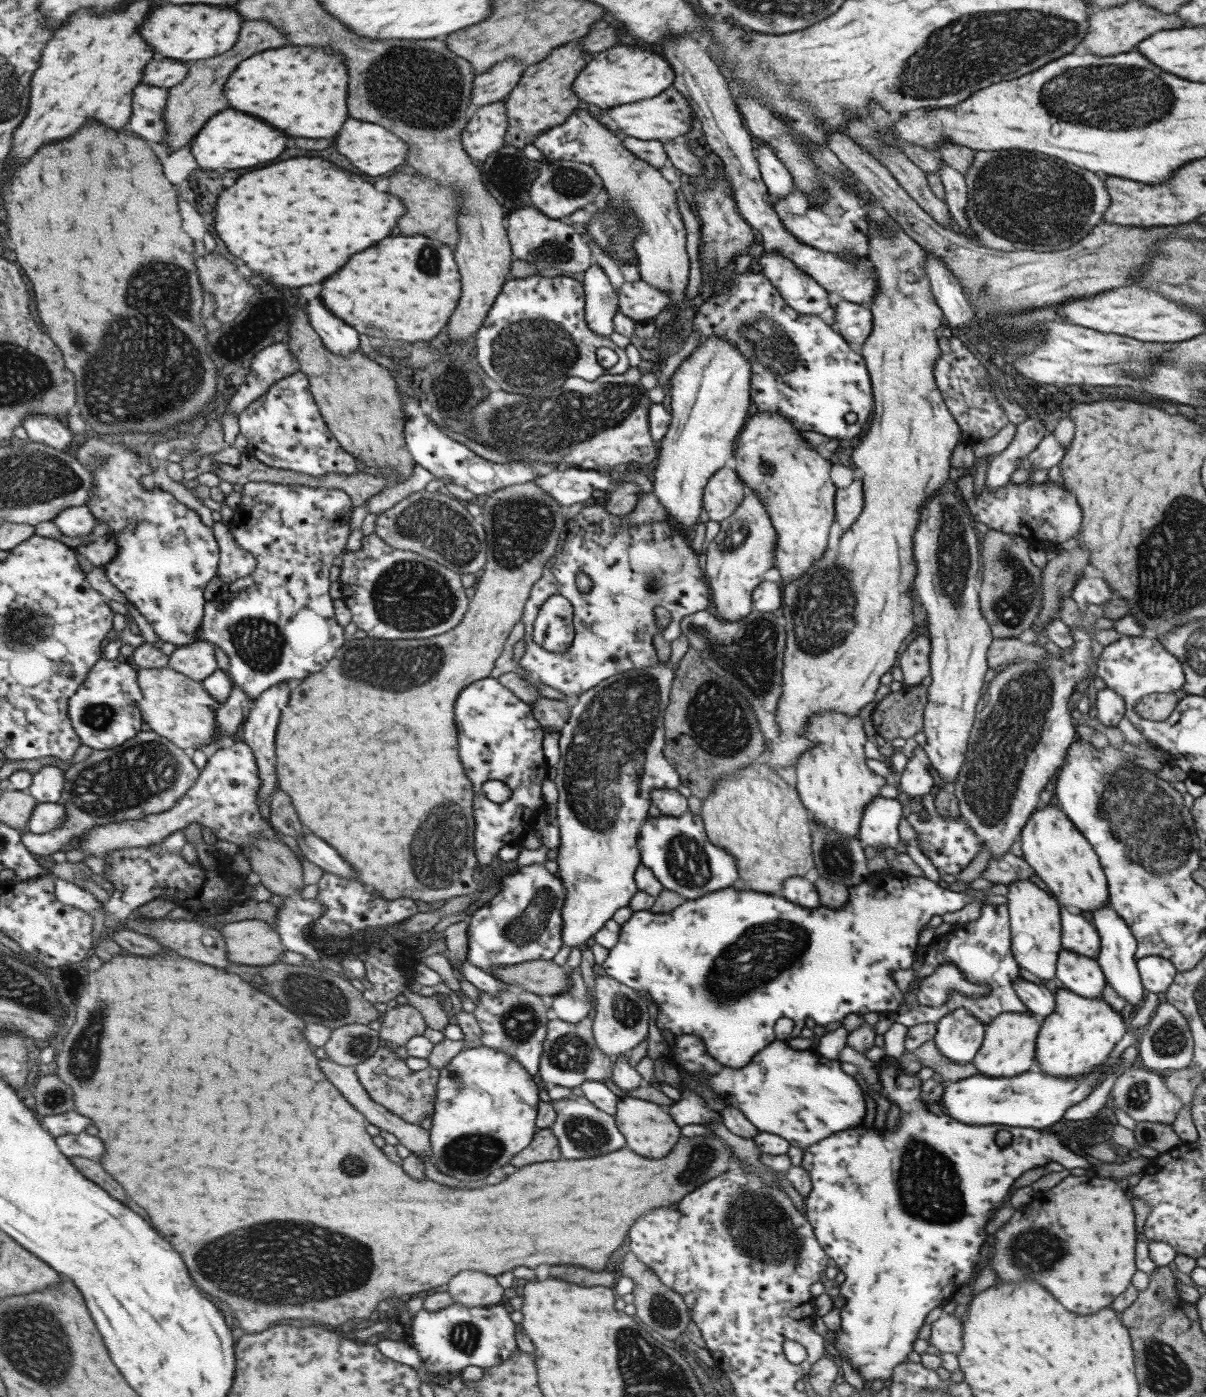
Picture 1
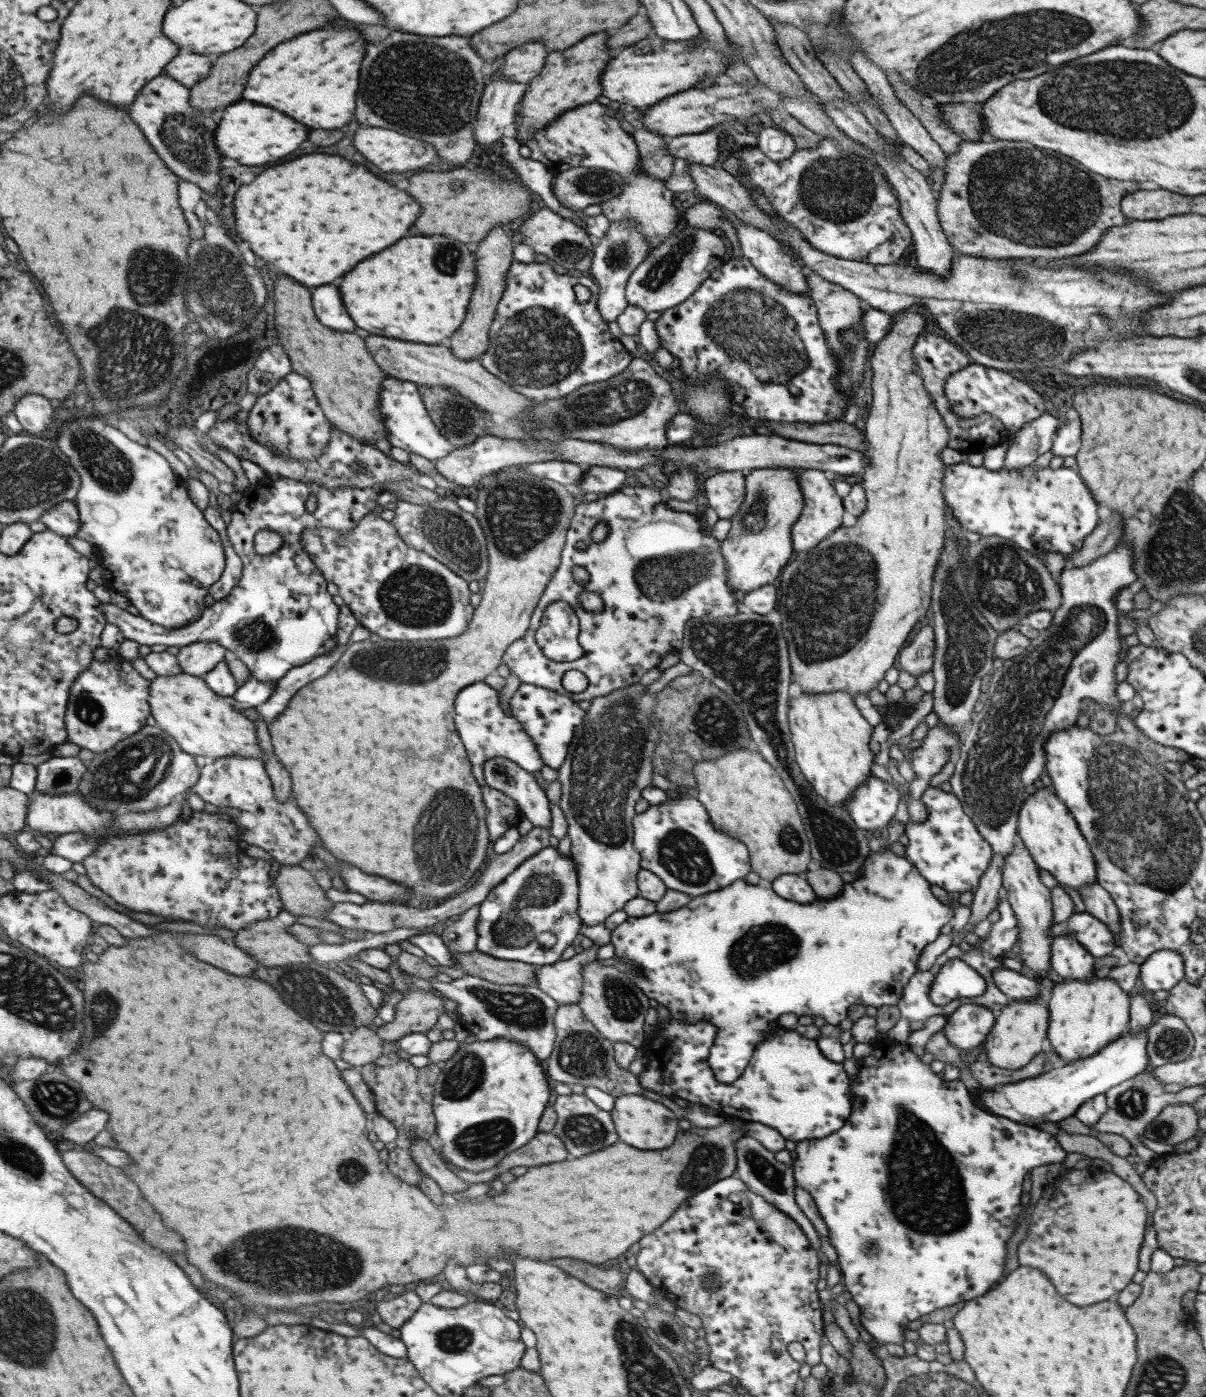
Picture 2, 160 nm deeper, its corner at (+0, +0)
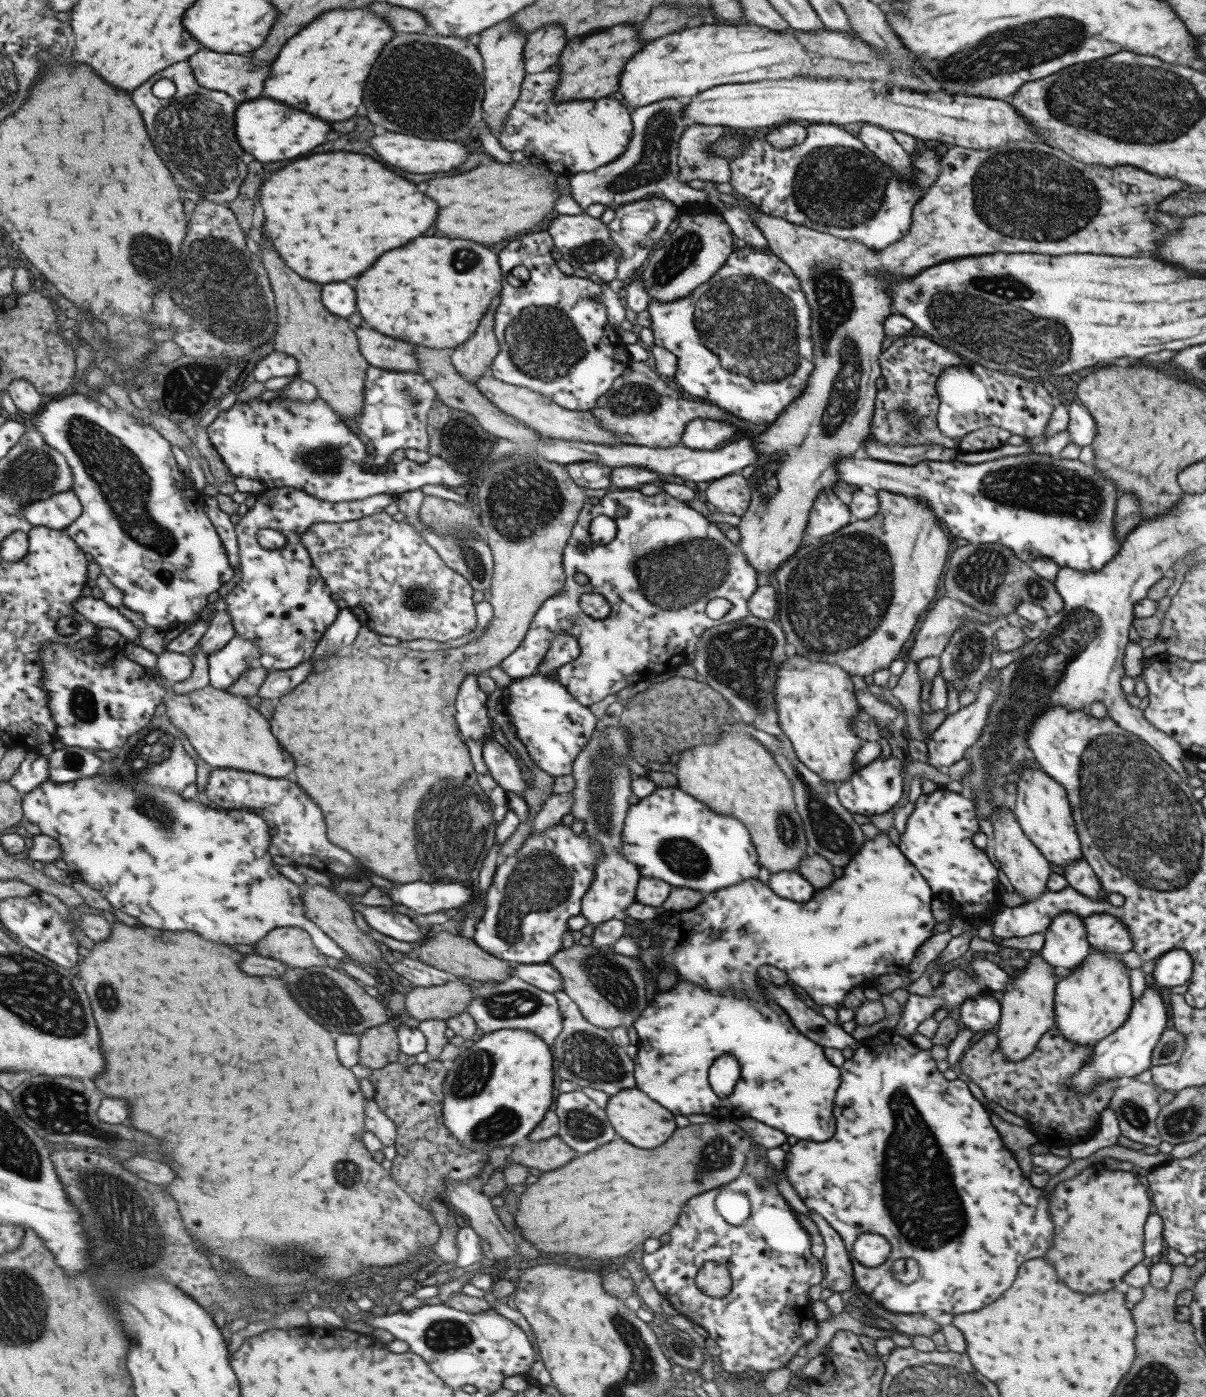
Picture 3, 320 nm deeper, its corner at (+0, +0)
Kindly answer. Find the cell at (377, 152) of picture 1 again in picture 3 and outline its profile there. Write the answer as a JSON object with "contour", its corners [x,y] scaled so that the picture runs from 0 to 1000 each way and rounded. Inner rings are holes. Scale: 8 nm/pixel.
{"contour":[[[319,94],[318,97],[309,97],[308,99],[308,106],[313,109],[314,115],[318,113],[319,117],[324,116],[324,119],[334,119],[337,120],[337,123],[371,123],[376,122],[379,119],[382,119],[386,116],[386,113],[389,112],[391,107],[387,107],[387,105],[384,105],[387,102],[371,100],[347,100],[344,97],[334,97],[329,94]]]}

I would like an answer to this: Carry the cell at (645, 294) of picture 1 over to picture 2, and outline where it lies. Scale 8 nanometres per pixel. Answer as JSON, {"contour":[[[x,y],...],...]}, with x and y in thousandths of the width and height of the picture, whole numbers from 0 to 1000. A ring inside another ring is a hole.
{"contour":[[[570,161],[551,170],[543,177],[532,189],[526,192],[518,204],[520,218],[527,218],[533,223],[546,223],[560,219],[571,213],[582,200],[586,199],[604,184],[600,170],[593,169],[590,165]]]}

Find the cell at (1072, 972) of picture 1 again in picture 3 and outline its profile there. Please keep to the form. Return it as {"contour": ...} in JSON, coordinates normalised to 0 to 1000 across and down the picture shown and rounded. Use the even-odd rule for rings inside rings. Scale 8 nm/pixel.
{"contour":[[[889,653],[875,655],[865,668],[862,683],[872,692],[891,694],[905,679],[896,656]]]}

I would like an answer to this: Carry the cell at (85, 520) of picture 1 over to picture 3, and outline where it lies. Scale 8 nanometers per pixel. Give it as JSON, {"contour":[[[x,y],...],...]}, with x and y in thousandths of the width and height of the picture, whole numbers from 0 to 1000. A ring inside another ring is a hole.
{"contour":[[[59,351],[45,354],[41,357],[30,358],[21,364],[18,369],[28,377],[54,379],[68,369],[68,366],[68,358]]]}

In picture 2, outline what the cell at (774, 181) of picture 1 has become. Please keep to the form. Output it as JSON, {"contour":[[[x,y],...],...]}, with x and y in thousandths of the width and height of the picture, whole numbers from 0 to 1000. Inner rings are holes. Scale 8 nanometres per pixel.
{"contour":[[[633,92],[628,98],[626,106],[641,117],[653,115],[659,109],[658,100],[649,93]]]}

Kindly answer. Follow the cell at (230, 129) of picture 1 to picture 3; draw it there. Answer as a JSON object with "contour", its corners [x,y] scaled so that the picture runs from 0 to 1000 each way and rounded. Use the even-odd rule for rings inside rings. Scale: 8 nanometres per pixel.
{"contour":[[[216,69],[198,76],[197,80],[198,102],[205,109],[208,109],[216,116],[231,116],[240,113],[248,113],[265,105],[273,96],[273,89],[263,83],[258,83],[251,79],[246,79],[231,72],[221,72]]]}

